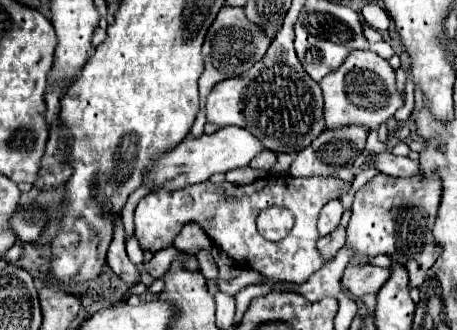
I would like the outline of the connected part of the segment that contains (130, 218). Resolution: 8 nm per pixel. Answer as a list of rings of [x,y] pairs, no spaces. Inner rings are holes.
[[[141,186],[129,196],[124,208],[122,209],[120,217],[124,225],[126,239],[134,233],[134,211],[138,202],[150,192],[149,189]]]

